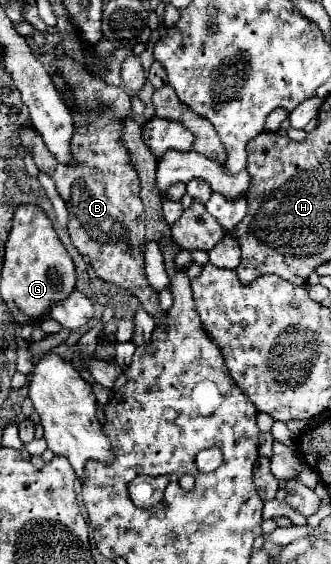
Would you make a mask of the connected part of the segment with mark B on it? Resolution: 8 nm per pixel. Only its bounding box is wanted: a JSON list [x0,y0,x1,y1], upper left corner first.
[22,57,168,327]

